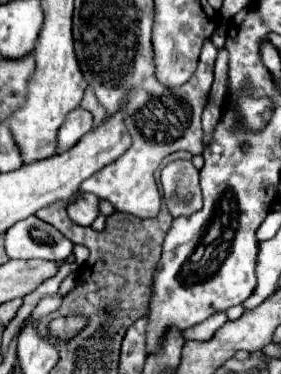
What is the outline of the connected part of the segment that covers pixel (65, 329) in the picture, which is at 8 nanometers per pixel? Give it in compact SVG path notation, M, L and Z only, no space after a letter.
M62 316L62 318L56 318L48 324L48 332L52 338L58 338L62 342L70 342L86 326L88 326L86 316Z

